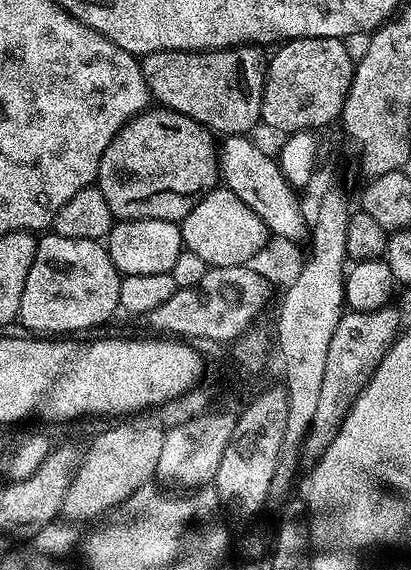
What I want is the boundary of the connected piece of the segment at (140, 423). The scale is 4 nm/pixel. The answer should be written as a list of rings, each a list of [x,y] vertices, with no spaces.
[[[128,418],[123,422],[116,422],[113,428],[108,428],[88,450],[88,454],[83,455],[81,464],[76,471],[71,482],[71,488],[66,492],[64,499],[63,515],[72,522],[82,522],[111,511],[117,504],[125,500],[134,490],[138,490],[144,484],[153,483],[156,471],[158,470],[158,458],[162,454],[162,444],[164,442],[165,429],[159,428],[156,424],[147,424],[140,418]]]

